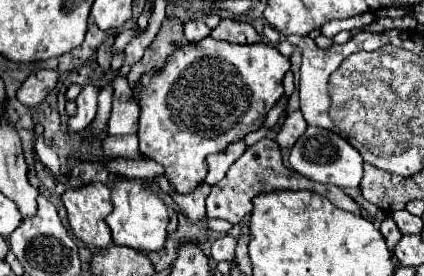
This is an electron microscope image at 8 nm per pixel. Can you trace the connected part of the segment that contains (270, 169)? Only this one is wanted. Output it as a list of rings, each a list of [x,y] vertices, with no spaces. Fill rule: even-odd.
[[[261,139],[253,147],[247,147],[247,151],[229,167],[227,175],[211,187],[211,195],[207,197],[207,217],[217,217],[225,219],[229,223],[239,223],[245,215],[251,213],[253,209],[253,199],[261,193],[273,193],[273,191],[313,191],[319,195],[325,195],[335,207],[351,213],[361,213],[361,207],[343,193],[339,187],[325,187],[323,183],[313,183],[311,179],[305,179],[303,175],[297,175],[295,171],[287,169],[281,161],[281,151],[271,139]]]

